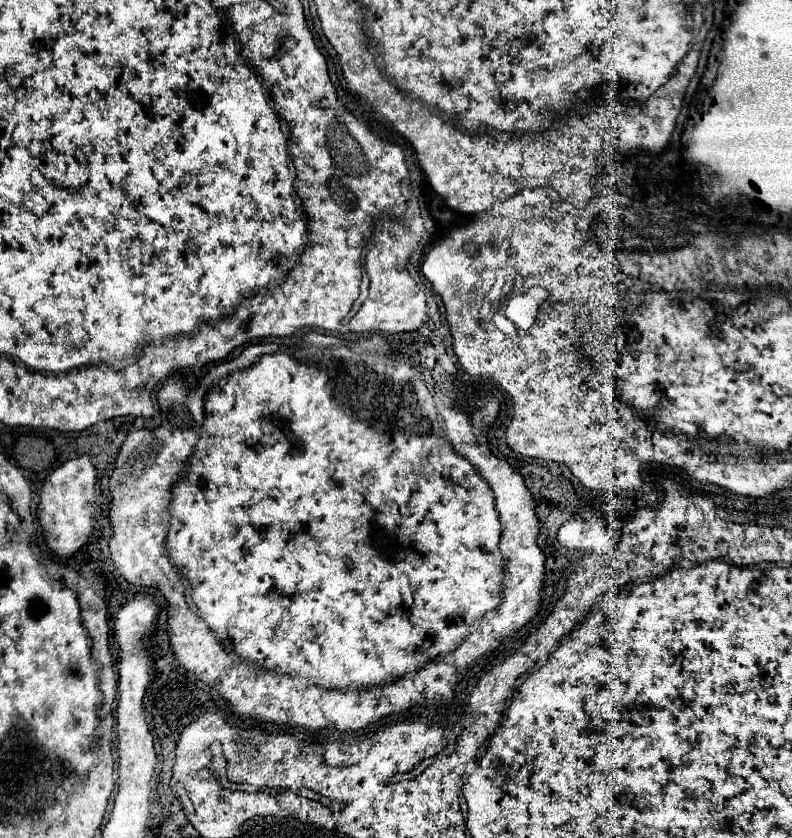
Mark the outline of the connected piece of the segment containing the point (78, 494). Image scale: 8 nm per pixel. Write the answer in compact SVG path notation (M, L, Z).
M87 456L67 460L57 470L53 470L43 482L39 494L37 516L47 536L47 546L60 559L72 557L81 546L85 546L101 520L101 510L97 506L97 470Z

